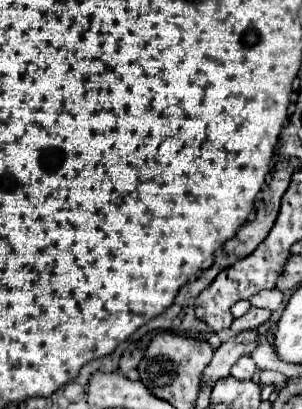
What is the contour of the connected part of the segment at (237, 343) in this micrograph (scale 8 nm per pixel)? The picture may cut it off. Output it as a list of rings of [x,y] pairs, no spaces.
[[[248,330],[236,336],[230,336],[226,342],[222,342],[220,348],[214,352],[214,358],[208,364],[208,370],[204,370],[202,382],[214,384],[216,380],[230,376],[230,368],[234,366],[234,362],[240,356],[250,356],[256,350],[258,336],[260,336],[258,330]]]

